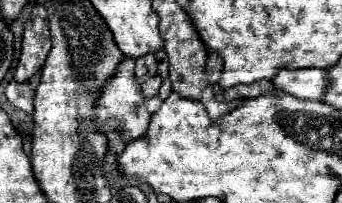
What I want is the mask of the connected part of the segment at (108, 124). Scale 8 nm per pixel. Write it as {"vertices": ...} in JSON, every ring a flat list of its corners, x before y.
{"vertices":[[125,57,123,63,119,65,119,73,109,81,107,89,103,89,97,111,95,111,95,121,99,123,99,131,109,135,109,151,113,151,115,155,119,155,119,149,123,149,127,141,141,137,147,131,149,111,145,109,141,85,135,81,133,67,135,67,135,61,131,57]]}

